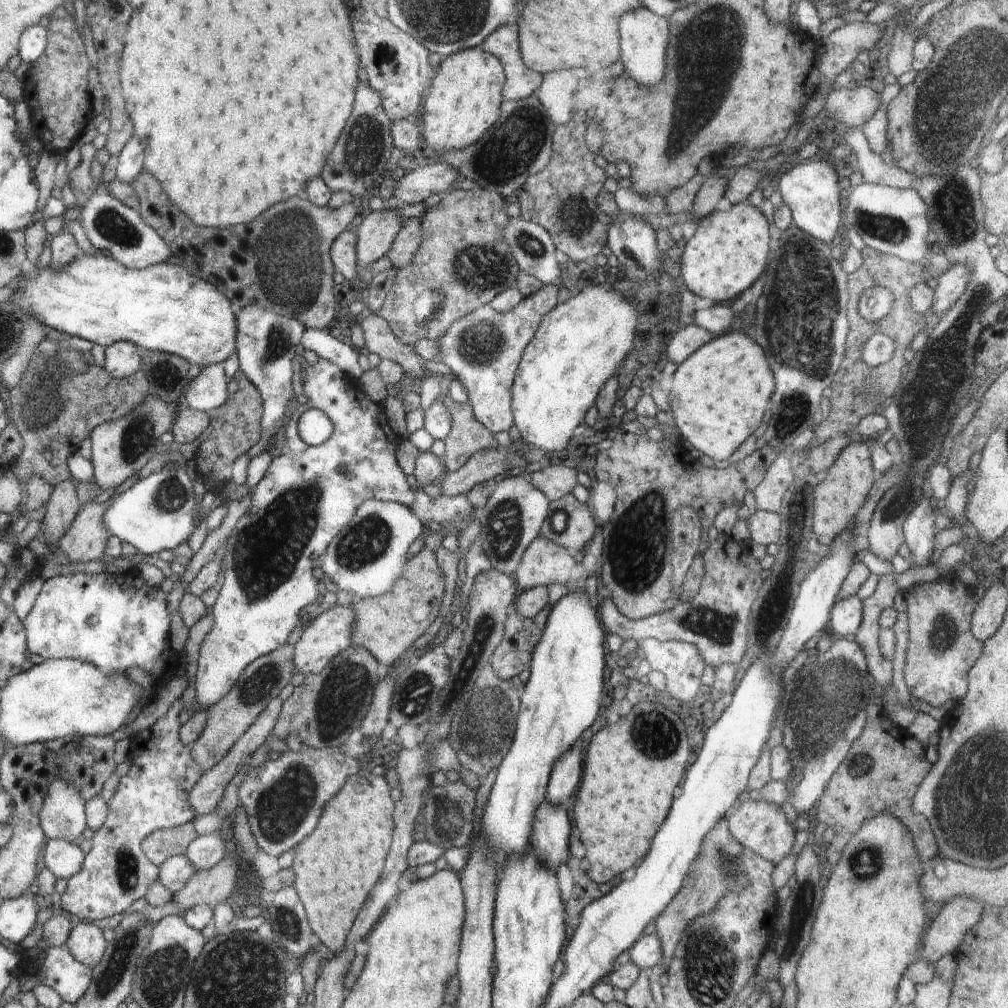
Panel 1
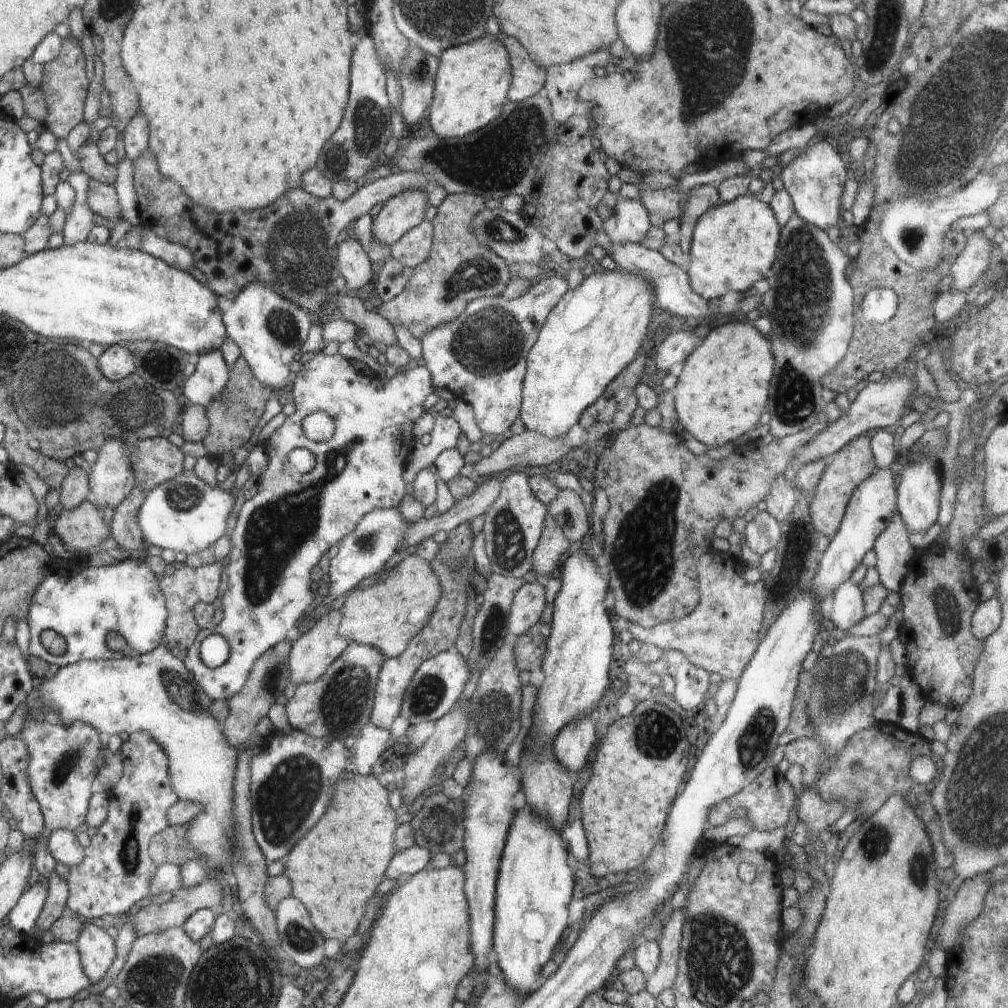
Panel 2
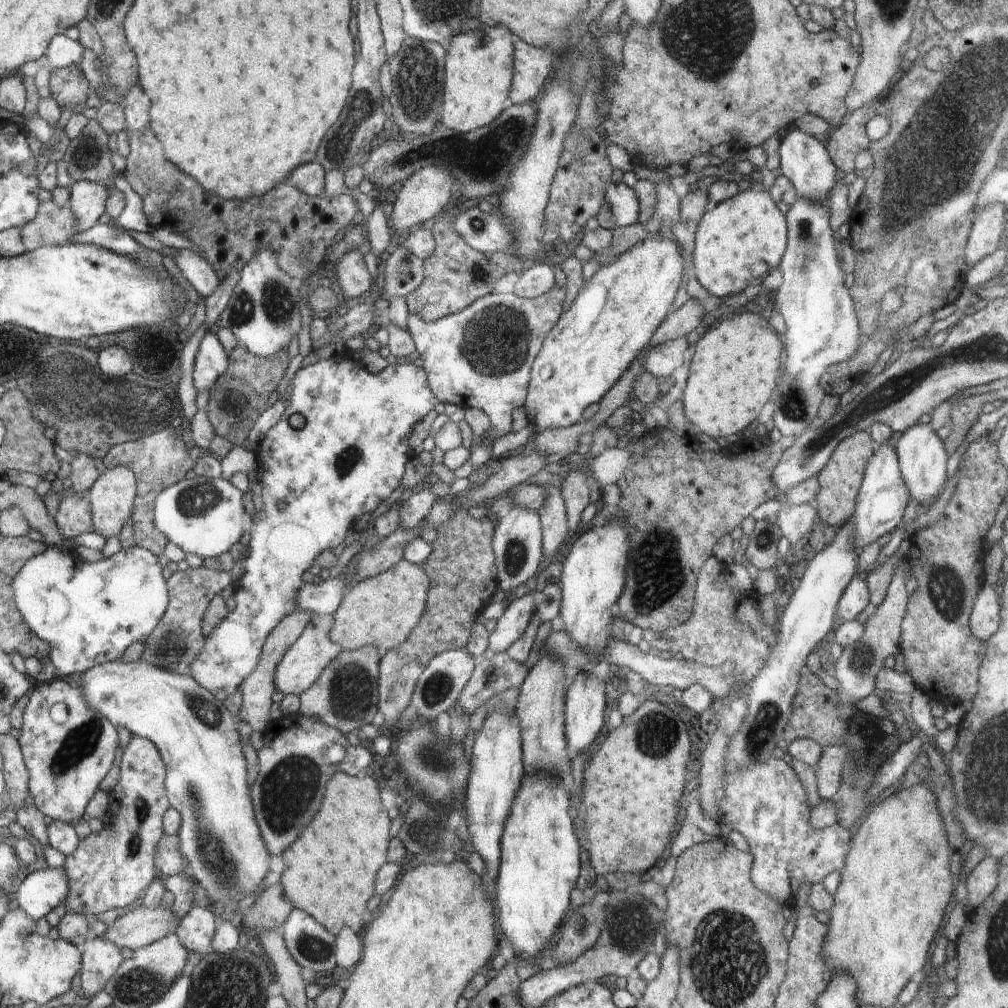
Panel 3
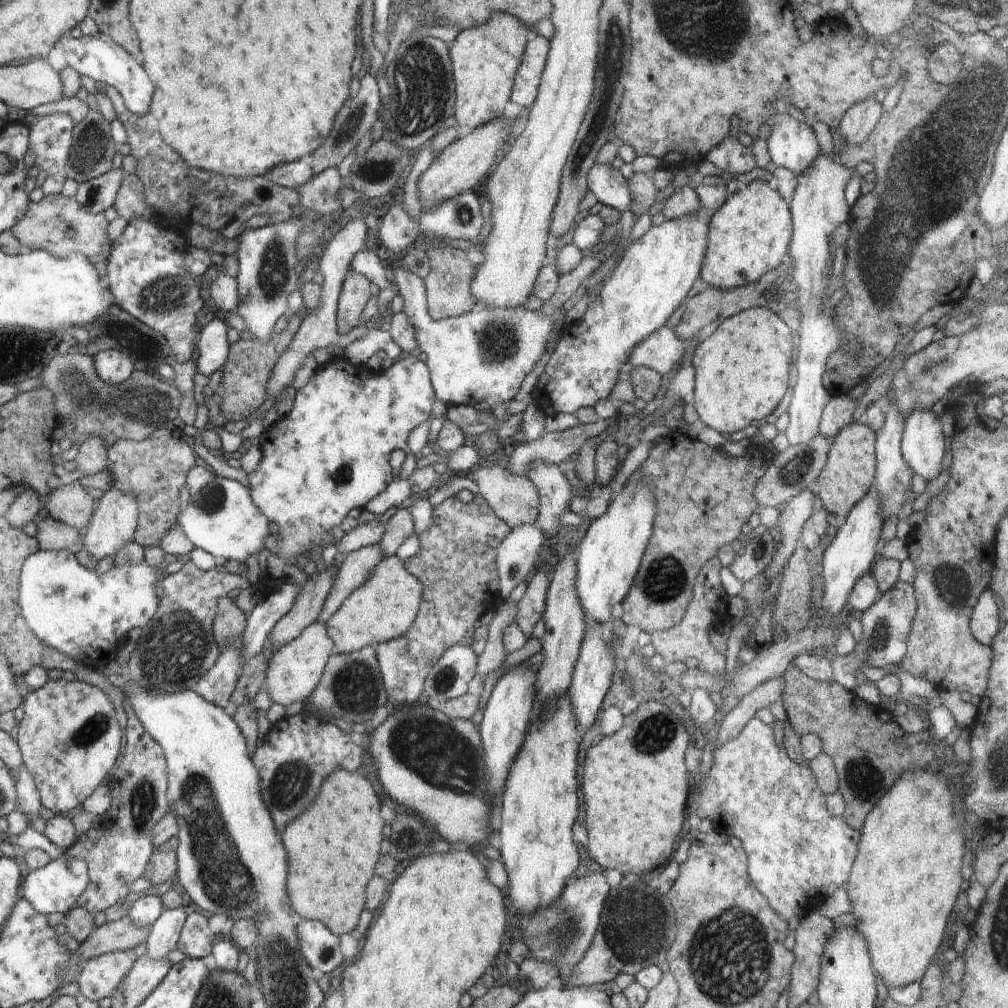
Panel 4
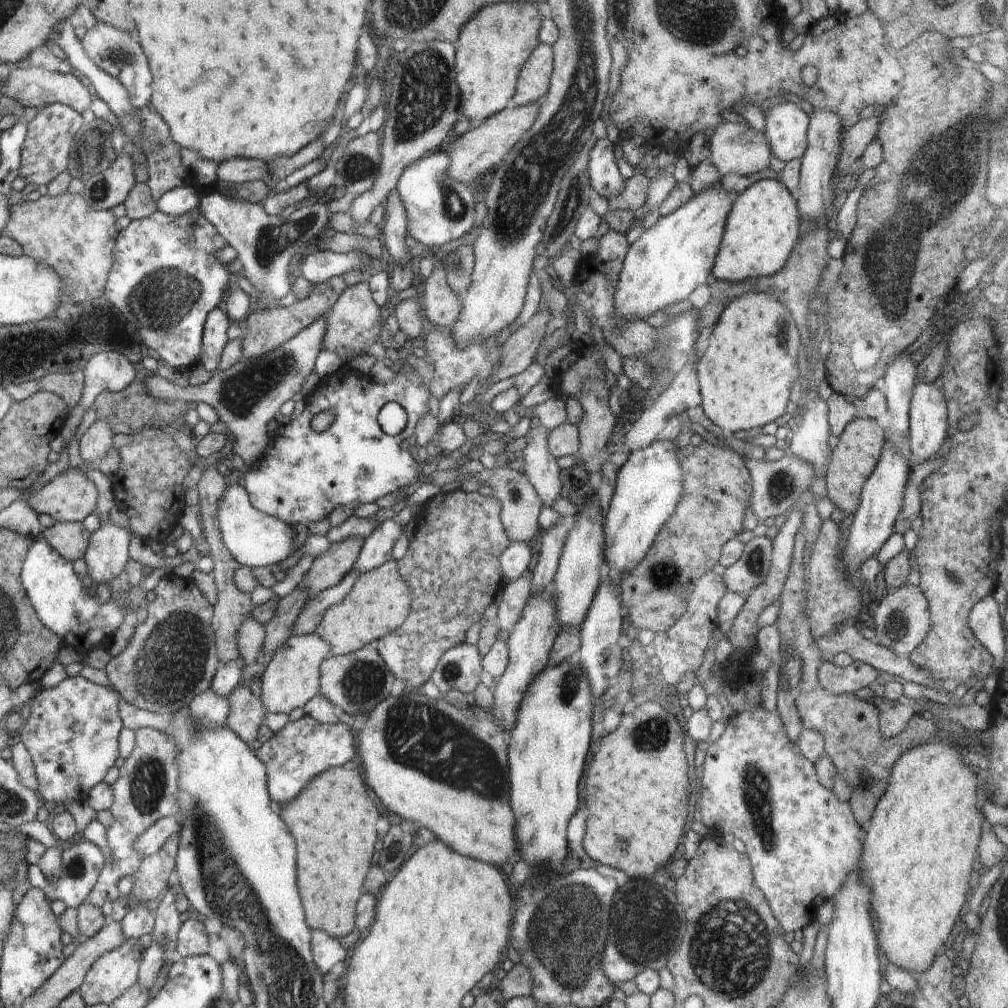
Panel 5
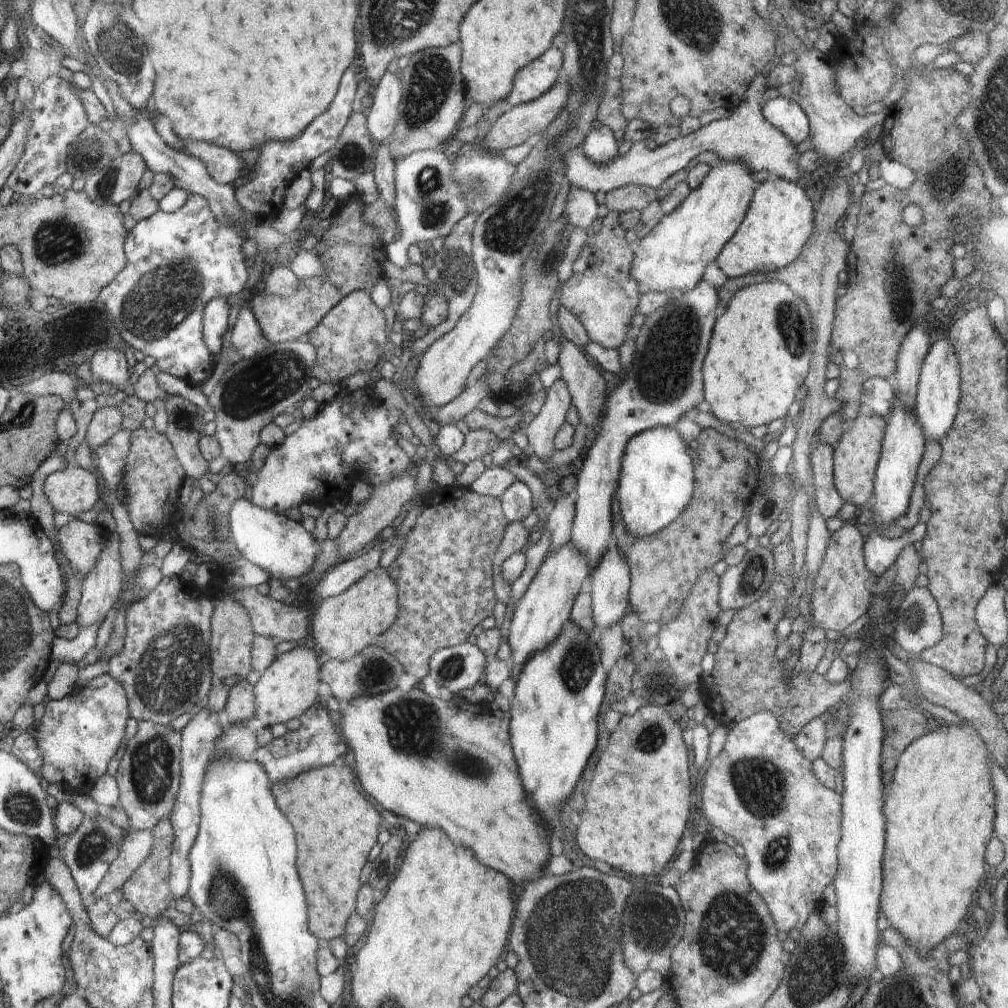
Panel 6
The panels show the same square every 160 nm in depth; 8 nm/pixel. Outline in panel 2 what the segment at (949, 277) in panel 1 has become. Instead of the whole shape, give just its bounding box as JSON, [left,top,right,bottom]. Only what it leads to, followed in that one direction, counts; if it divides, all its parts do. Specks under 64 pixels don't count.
[949,228,995,291]

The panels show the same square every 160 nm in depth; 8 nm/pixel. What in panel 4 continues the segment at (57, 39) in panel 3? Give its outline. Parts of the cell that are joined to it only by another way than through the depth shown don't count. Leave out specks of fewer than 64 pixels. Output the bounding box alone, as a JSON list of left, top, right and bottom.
[46,32,154,115]

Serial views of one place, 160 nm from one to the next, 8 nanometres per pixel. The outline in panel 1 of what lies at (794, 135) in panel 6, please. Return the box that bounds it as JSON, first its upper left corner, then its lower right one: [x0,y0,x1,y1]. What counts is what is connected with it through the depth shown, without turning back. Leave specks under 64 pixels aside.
[778,161,844,245]

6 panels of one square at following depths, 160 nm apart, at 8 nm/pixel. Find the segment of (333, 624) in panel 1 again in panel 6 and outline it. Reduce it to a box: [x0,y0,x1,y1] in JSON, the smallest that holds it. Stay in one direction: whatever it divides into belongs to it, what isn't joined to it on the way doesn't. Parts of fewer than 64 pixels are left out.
[254,642,318,728]

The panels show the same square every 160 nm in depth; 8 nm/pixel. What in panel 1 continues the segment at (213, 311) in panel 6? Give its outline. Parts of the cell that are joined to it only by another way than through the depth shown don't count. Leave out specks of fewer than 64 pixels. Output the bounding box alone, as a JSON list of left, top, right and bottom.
[186,363,228,413]

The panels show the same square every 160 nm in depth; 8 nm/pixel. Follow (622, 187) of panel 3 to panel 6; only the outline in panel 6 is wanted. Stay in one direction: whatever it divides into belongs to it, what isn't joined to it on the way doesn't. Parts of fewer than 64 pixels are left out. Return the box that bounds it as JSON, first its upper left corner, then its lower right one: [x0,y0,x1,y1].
[582,127,618,163]

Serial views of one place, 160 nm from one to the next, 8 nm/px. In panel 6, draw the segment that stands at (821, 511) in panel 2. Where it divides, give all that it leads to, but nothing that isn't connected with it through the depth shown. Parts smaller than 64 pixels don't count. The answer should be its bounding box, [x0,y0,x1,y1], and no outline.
[833,412,886,507]

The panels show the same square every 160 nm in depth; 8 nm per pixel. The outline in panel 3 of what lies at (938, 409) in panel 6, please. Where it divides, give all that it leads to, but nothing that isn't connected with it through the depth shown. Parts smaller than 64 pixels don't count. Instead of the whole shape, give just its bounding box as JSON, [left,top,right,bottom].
[895,422,948,507]

